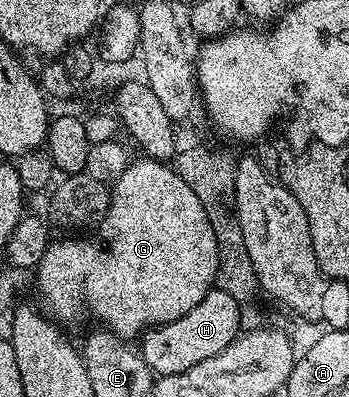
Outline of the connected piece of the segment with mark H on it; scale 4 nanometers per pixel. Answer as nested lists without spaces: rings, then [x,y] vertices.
[[[213,289],[186,313],[186,317],[178,317],[178,321],[164,323],[160,327],[145,330],[142,335],[144,344],[138,347],[144,356],[146,365],[157,376],[173,375],[174,373],[186,373],[194,369],[206,357],[214,357],[222,353],[222,349],[235,341],[237,335],[241,334],[240,314],[242,305],[229,293]]]

